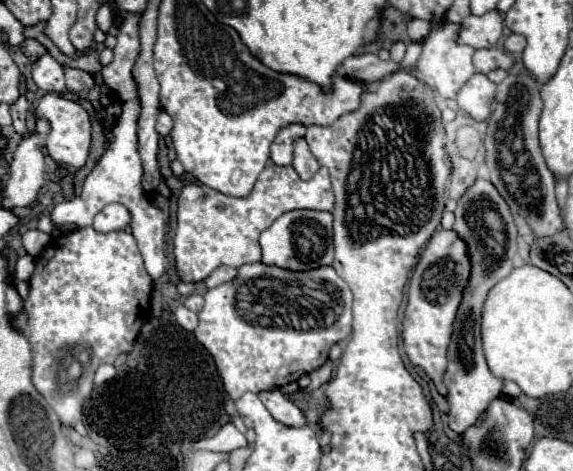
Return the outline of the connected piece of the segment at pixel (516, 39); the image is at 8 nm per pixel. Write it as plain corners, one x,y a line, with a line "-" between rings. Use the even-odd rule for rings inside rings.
509,35
507,39
505,39
505,49
509,51
509,53
521,53
523,49
525,49
525,37
523,35

